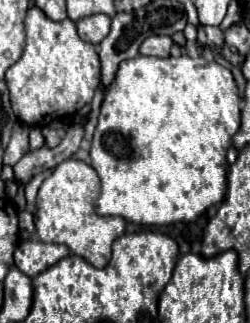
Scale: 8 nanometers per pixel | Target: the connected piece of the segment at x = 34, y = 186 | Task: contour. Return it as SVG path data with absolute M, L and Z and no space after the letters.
M48 169L33 178L29 184L27 184L27 188L25 188L25 198L28 203L33 204L36 200L38 190L47 176L52 174L53 169Z

